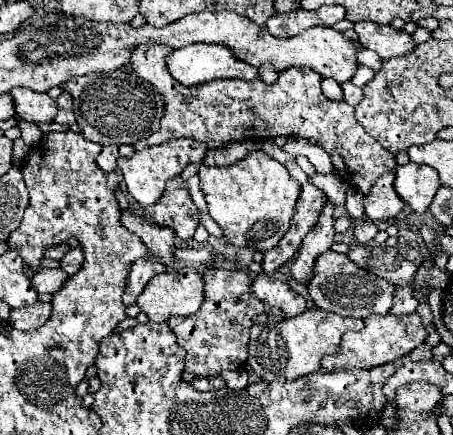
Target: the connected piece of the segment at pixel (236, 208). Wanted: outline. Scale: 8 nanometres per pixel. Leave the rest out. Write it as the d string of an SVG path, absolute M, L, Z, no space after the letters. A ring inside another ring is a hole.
M250 152L232 166L208 168L200 166L200 188L206 196L208 212L222 228L224 240L238 248L254 248L266 252L278 244L294 216L300 184L288 170L264 152Z

